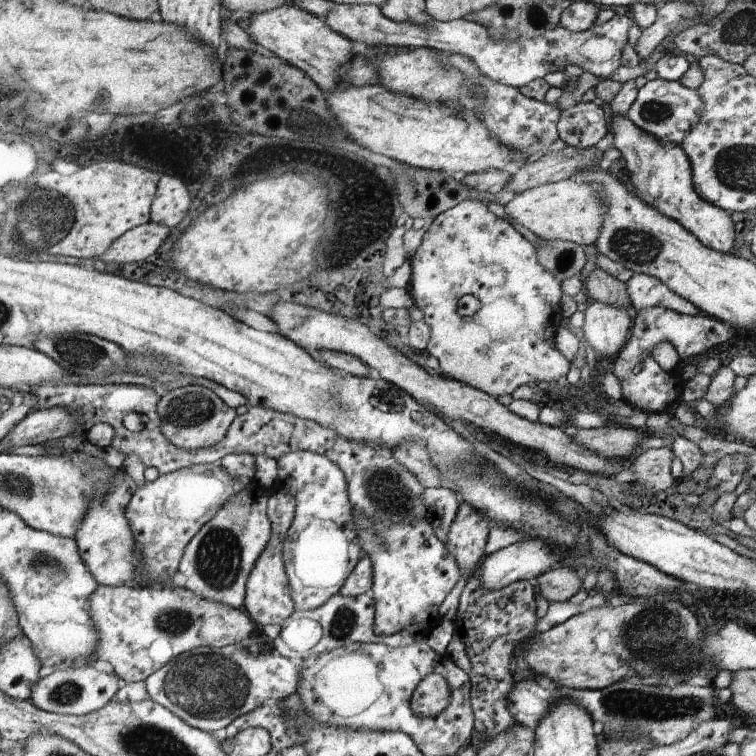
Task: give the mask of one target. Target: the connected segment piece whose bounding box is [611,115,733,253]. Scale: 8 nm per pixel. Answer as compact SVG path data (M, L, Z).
M613 116L611 128L614 134L613 146L625 159L629 173L627 181L638 196L664 216L689 229L707 248L721 253L729 252L733 244L733 224L727 211L710 204L698 194L694 184L694 168L686 150L679 144L660 140L638 128L628 116Z

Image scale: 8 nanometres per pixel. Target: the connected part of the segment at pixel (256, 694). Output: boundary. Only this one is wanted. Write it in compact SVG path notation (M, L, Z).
M242 644L227 647L200 647L171 660L171 663L165 664L164 668L155 672L142 685L145 696L177 713L194 728L211 733L222 728L227 729L241 716L257 711L270 700L279 700L298 693L303 667L303 663L283 657L274 649L259 655L257 652L249 651Z

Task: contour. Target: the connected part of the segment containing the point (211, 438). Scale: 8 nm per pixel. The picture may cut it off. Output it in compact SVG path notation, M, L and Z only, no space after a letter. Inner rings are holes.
M188 385L165 393L158 403L160 432L171 445L185 451L213 449L227 439L230 427L238 418L235 408L227 405L213 390Z

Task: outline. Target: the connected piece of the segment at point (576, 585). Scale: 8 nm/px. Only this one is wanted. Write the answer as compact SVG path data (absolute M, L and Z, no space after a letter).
M557 566L541 574L534 583L538 594L549 604L573 599L583 586L583 573Z

